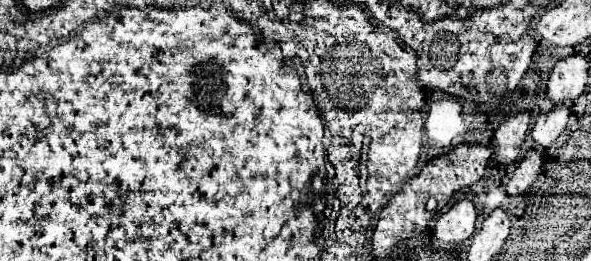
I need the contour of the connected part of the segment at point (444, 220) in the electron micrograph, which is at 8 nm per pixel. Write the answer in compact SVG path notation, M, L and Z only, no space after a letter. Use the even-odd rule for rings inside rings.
M462 199L456 201L448 211L440 213L434 223L434 235L436 239L444 243L462 243L468 237L472 237L476 229L476 209L472 201Z

